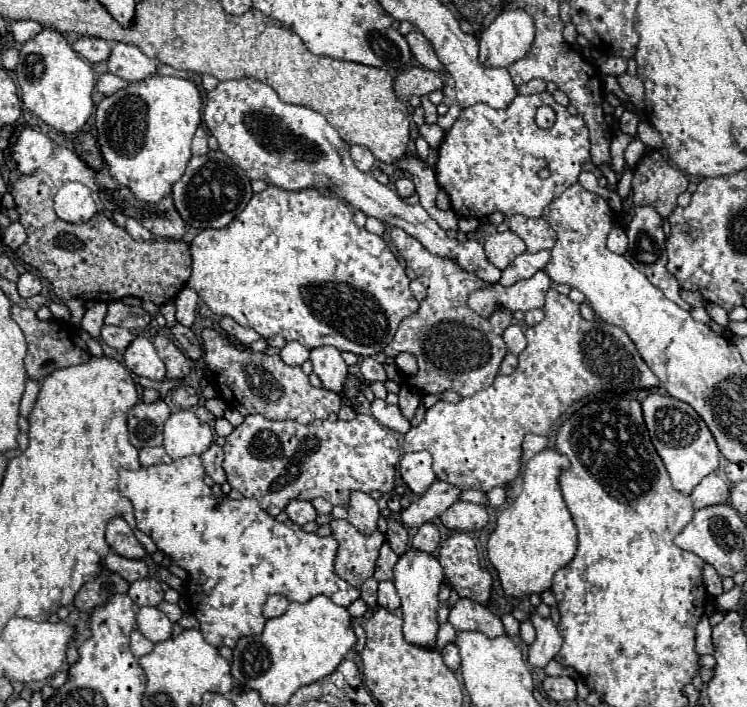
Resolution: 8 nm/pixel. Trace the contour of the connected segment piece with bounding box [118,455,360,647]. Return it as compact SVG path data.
M198 455L176 459L170 465L140 467L138 471L118 469L118 475L120 493L134 505L136 527L152 537L158 551L162 551L178 567L182 567L188 573L190 581L196 583L196 589L200 589L200 595L196 597L196 613L200 615L196 615L196 619L206 643L210 643L212 647L234 647L240 637L262 633L266 623L266 619L262 617L262 605L272 593L284 595L288 601L298 603L306 603L316 595L326 595L340 607L348 607L352 601L360 599L360 589L340 579L334 571L338 541L332 535L322 537L318 533L308 533L290 519L280 523L264 513L256 501L246 497L238 501L226 495L216 497L204 483L206 471Z

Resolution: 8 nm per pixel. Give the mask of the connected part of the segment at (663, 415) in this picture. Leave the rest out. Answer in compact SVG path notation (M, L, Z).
M650 393L644 401L642 401L642 413L644 413L644 421L650 433L650 439L658 451L658 455L662 457L672 485L676 491L690 495L692 489L708 475L714 473L718 469L718 459L720 459L720 451L718 445L714 441L714 435L710 433L708 425L704 423L704 419L684 401L674 399L670 395L660 395L660 393Z

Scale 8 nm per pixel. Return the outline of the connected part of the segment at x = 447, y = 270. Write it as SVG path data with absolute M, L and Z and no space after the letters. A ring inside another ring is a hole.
M396 227L392 229L392 243L404 257L406 267L410 267L416 273L418 281L426 287L428 295L424 301L420 301L418 313L406 317L400 323L396 337L384 349L384 353L390 357L396 357L398 353L412 353L416 355L418 369L424 369L424 359L426 359L426 363L434 367L438 375L450 381L450 389L454 389L462 397L470 397L476 391L490 387L498 375L504 355L508 353L506 343L502 341L502 333L512 321L512 311L500 309L490 319L478 317L466 305L466 299L472 291L488 287L486 281L478 279L474 273L460 269L450 259L432 255L402 229Z

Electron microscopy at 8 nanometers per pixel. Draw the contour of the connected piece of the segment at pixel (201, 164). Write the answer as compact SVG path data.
M208 151L206 155L200 157L192 157L188 161L188 167L184 171L184 175L172 185L172 199L174 199L174 207L180 213L180 217L194 229L224 229L252 199L252 187L250 187L250 179L246 177L246 173L222 151Z

